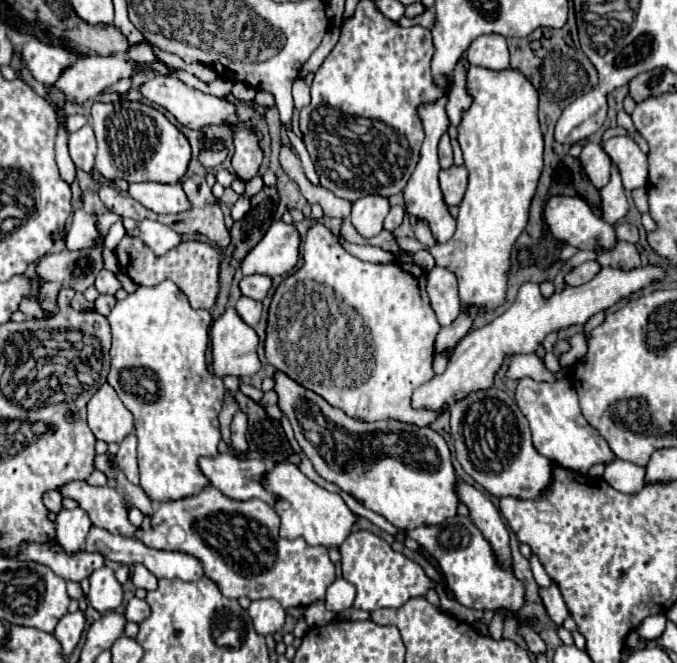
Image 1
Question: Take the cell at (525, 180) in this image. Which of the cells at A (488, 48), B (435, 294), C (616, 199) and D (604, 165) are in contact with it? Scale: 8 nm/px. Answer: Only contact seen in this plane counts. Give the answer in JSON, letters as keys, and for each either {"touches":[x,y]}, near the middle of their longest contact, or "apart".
{"A":{"touches":[487,68]},"B":{"touches":[456,280]},"C":"apart","D":"apart"}

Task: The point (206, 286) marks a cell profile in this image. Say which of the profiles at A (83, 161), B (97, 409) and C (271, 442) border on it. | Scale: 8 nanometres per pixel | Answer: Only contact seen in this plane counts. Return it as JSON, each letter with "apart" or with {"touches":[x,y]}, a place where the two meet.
{"A":"apart","B":"apart","C":"apart"}

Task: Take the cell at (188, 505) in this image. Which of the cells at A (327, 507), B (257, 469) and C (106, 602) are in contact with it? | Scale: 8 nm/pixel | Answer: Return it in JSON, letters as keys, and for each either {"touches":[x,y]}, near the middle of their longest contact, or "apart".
{"A":{"touches":[295,538]},"B":{"touches":[240,500]},"C":"apart"}

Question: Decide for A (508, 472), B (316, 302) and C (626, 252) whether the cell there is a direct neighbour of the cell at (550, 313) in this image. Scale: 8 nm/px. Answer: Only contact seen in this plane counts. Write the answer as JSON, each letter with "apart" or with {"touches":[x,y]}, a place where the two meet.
{"A":{"touches":[468,394]},"B":{"touches":[423,407]},"C":{"touches":[620,268]}}

